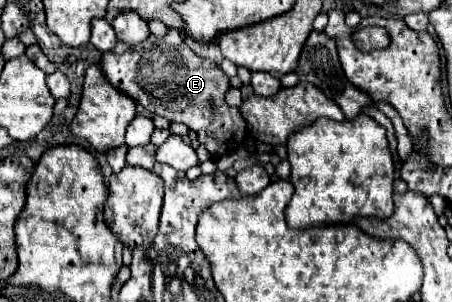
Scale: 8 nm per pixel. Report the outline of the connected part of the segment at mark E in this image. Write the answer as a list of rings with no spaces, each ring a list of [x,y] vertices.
[[[168,28],[164,36],[150,34],[142,44],[134,46],[118,40],[110,52],[102,54],[100,68],[116,90],[142,104],[154,116],[182,122],[194,130],[212,158],[224,156],[232,146],[242,144],[246,138],[246,122],[240,110],[228,106],[224,100],[230,78],[220,66],[194,54],[176,28]]]

